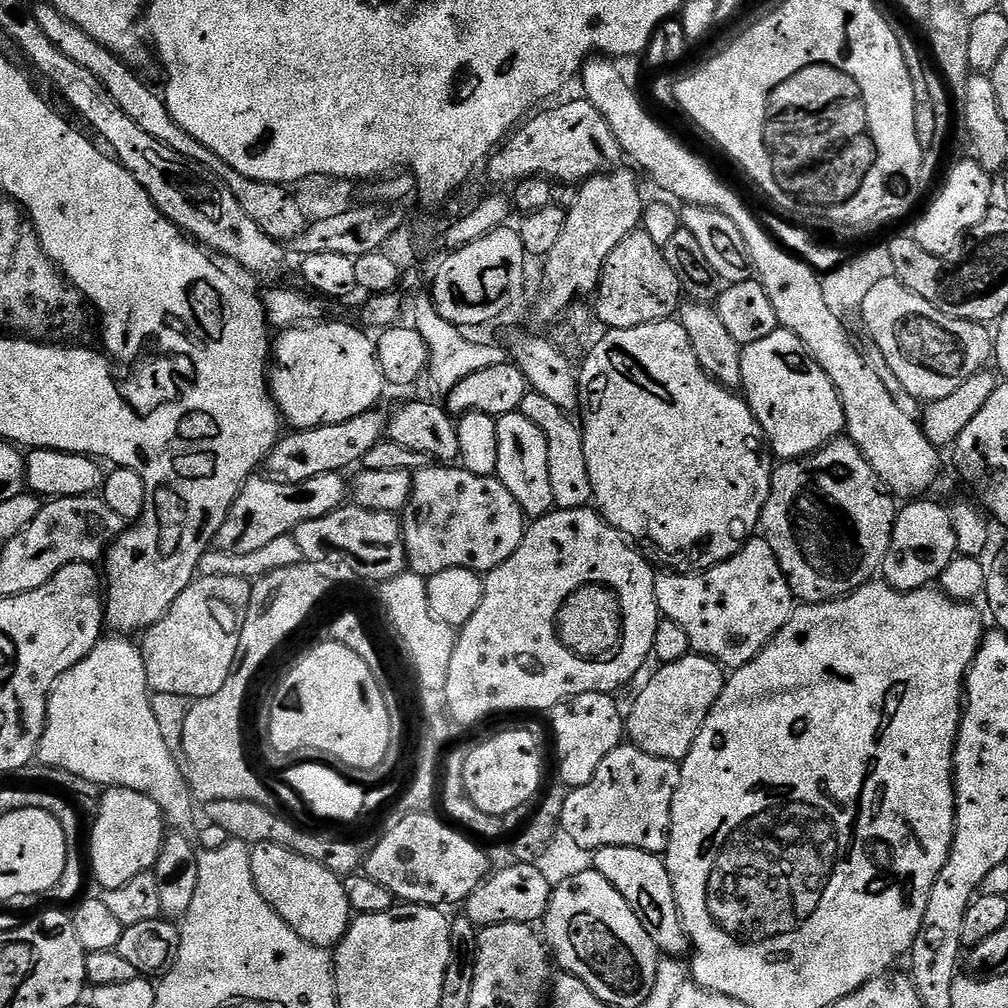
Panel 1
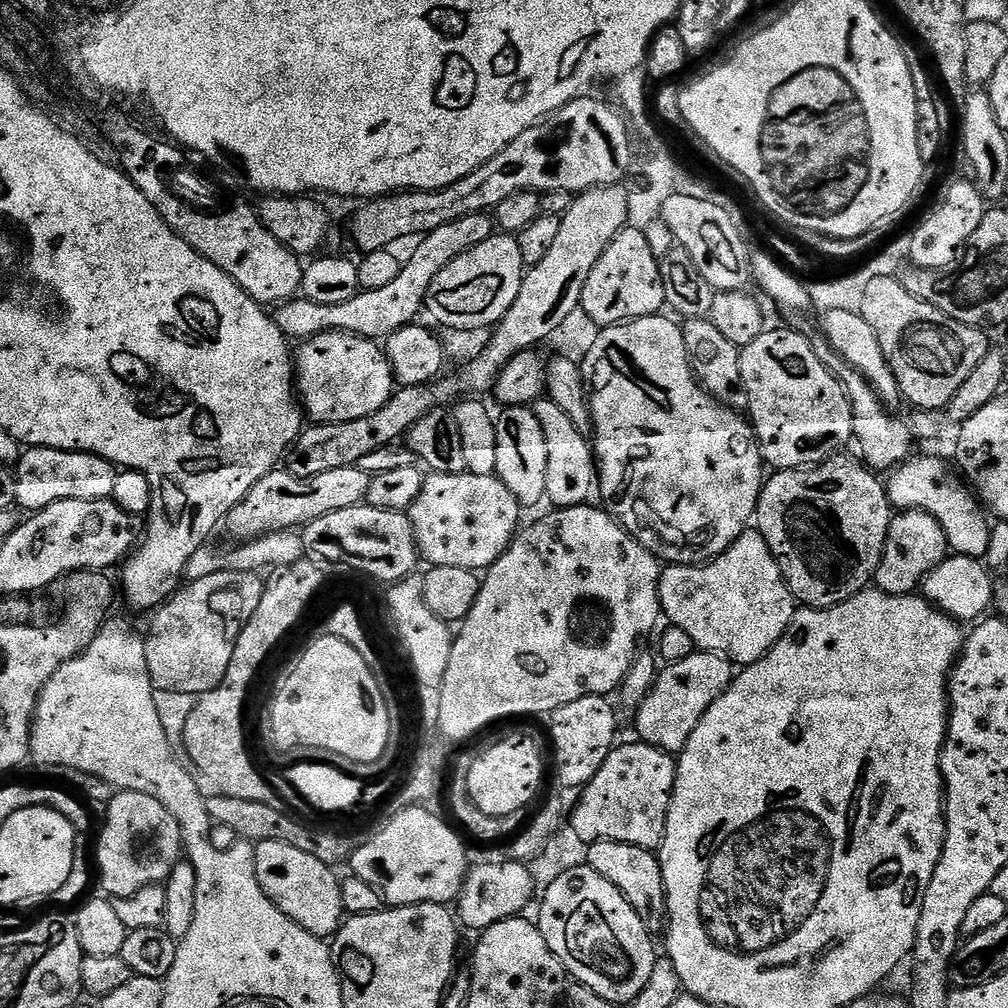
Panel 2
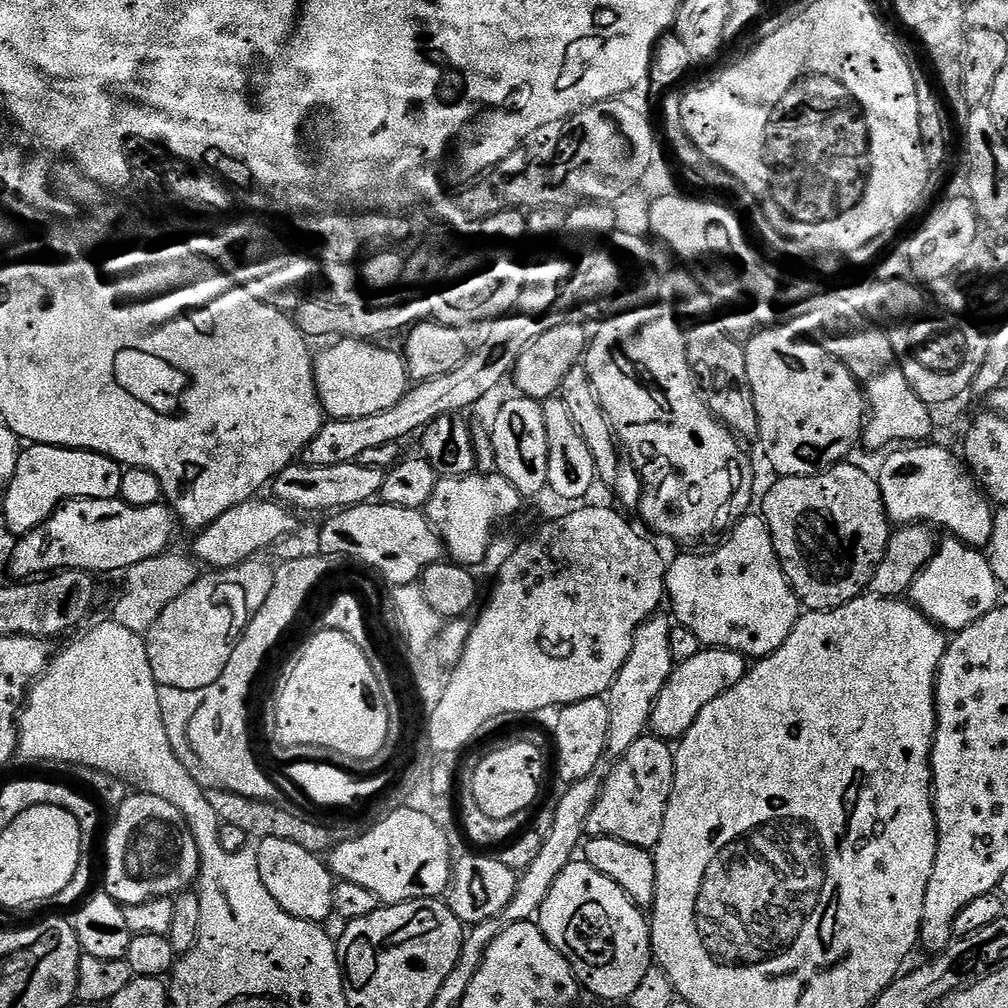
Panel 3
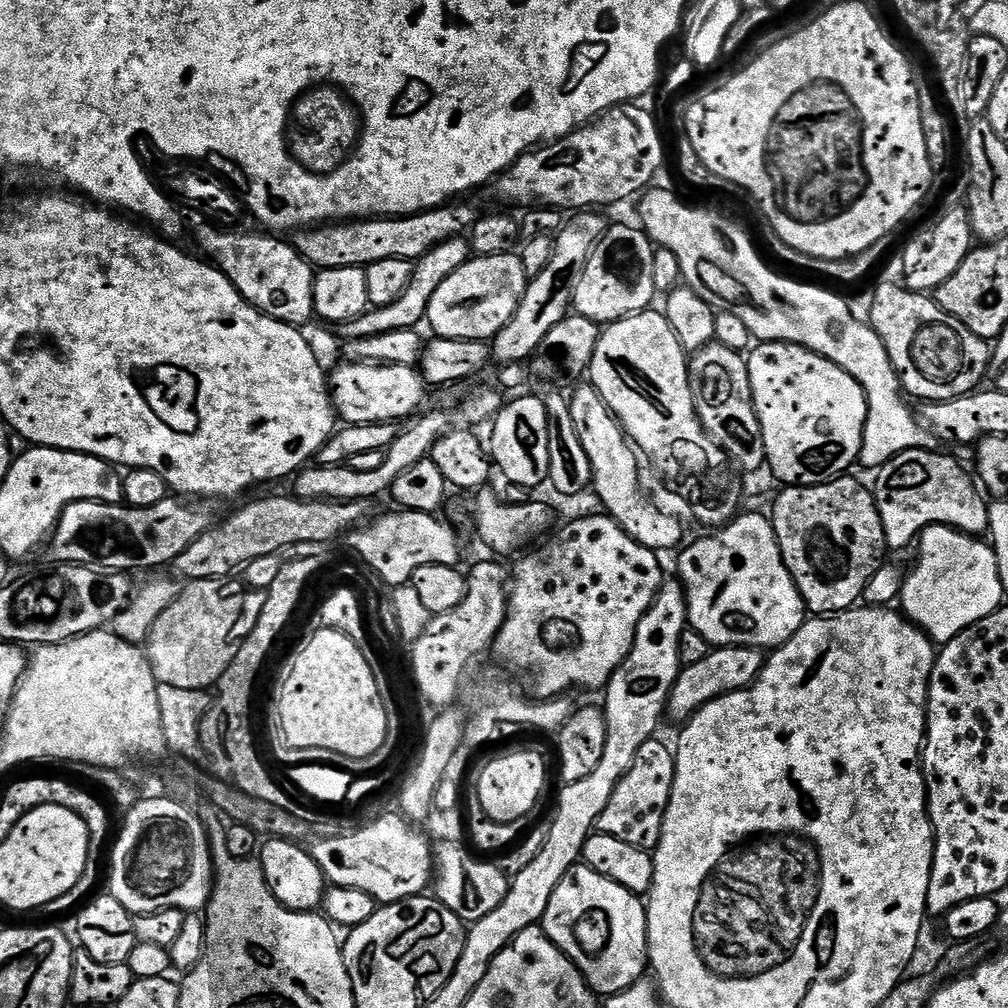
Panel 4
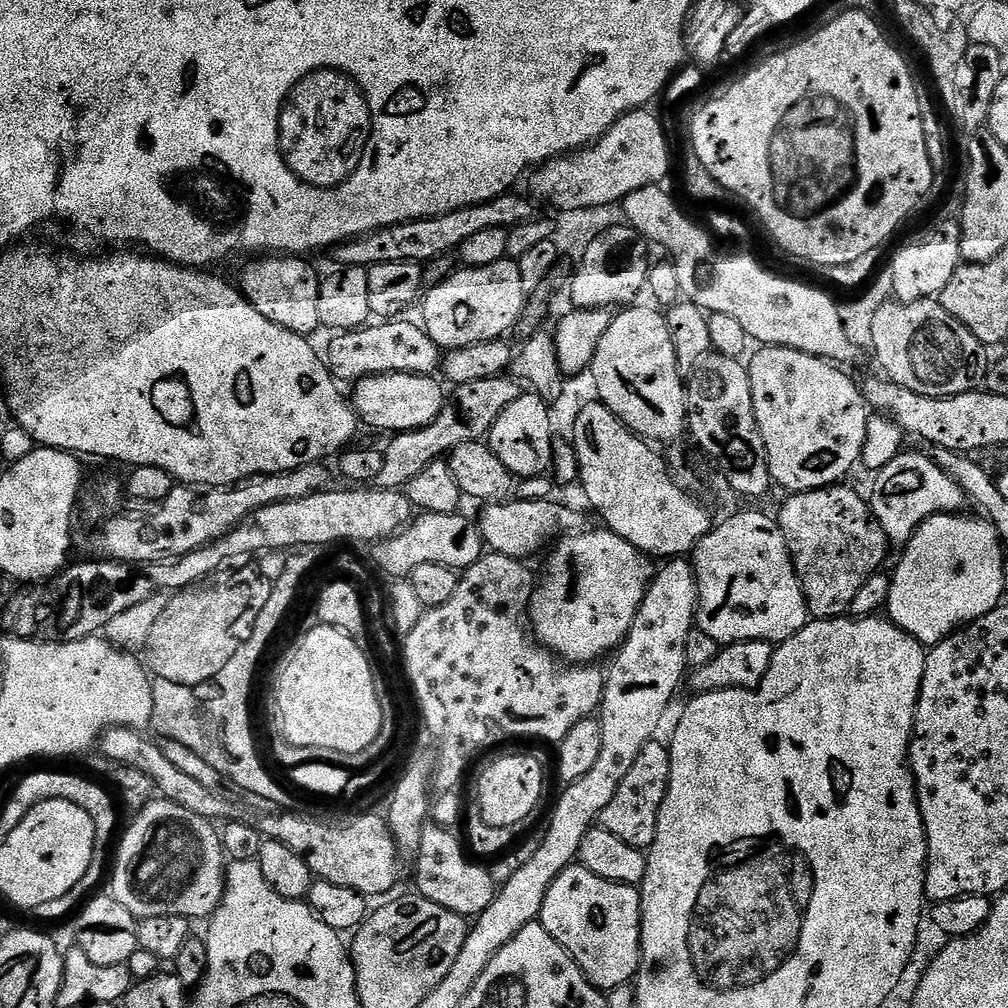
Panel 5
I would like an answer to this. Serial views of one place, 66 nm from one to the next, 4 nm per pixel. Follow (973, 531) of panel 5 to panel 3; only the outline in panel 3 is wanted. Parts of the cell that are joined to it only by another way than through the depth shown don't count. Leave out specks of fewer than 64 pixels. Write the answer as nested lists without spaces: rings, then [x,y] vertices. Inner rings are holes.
[[[945,538],[939,541],[936,553],[930,558],[927,566],[918,574],[910,589],[911,603],[919,608],[926,619],[932,620],[945,633],[955,634],[961,632],[966,626],[978,622],[990,610],[994,610],[1001,603],[1000,591],[1002,585],[996,580],[991,570],[987,555],[981,549],[972,548],[955,538]]]

